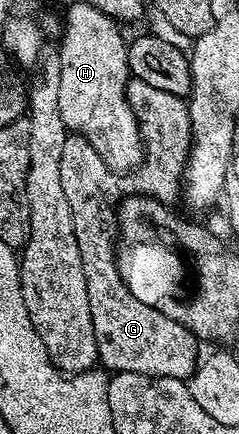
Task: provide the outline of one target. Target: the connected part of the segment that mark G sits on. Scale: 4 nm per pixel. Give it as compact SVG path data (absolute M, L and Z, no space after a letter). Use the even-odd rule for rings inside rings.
M129 77L126 83L126 100L134 112L134 116L140 125L140 137L144 140L144 161L139 167L127 174L118 174L101 162L94 152L94 148L82 135L69 133L66 144L62 144L62 192L66 192L66 200L70 204L70 216L74 224L76 239L80 245L82 254L82 272L86 272L86 296L93 298L90 304L90 320L94 320L94 340L96 341L97 355L104 354L172 354L172 366L152 366L147 367L146 373L151 378L178 378L181 380L191 379L198 365L196 358L196 345L198 339L192 331L186 329L182 323L175 318L166 316L158 312L152 306L142 304L130 292L130 288L122 280L120 267L118 265L118 245L116 246L117 235L108 234L108 229L113 229L117 221L117 210L120 202L124 198L131 197L132 194L144 194L150 198L165 204L171 203L171 198L175 194L179 195L182 190L182 175L185 173L185 163L188 161L192 150L192 130L191 120L188 115L187 101L179 94L162 92L162 88L154 88L146 84L146 80L138 80ZM92 246L100 250L97 254L90 254ZM100 298L124 298L115 306L112 302L104 302L100 306Z

